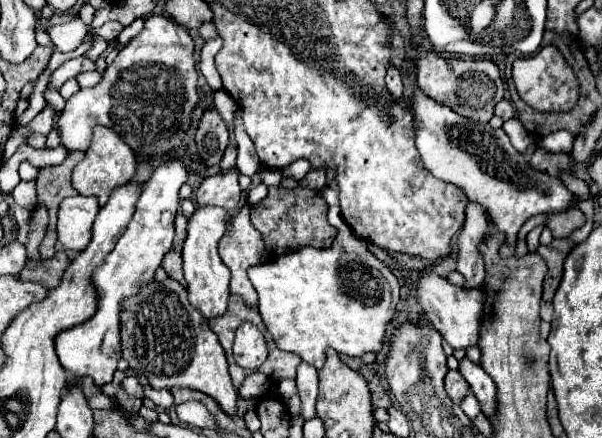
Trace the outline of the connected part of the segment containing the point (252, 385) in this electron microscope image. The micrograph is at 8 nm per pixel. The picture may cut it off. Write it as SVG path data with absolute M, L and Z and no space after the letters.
M254 372L248 376L248 380L244 380L238 394L240 394L240 398L248 400L254 396L262 396L266 390L268 390L268 378L262 372Z

